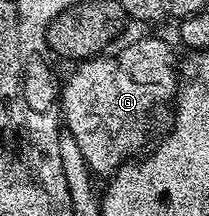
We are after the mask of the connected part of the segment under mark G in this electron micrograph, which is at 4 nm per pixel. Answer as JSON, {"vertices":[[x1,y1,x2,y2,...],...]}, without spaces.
{"vertices":[[141,38,138,42,133,42,130,46,125,46,118,52,117,58,109,58,110,56,98,56,96,58,86,58,80,63,78,70,73,70,69,74,69,79,64,79,63,85,59,90,59,101,61,104,61,116,63,119,64,129,67,131,68,137,75,140,75,144,79,144,79,148,83,152,83,160,87,160,90,171,94,175,112,176,120,166,125,165,138,153,137,149,145,142,145,137,149,134,149,121,153,118,153,110,160,108,164,102,172,103,179,89,179,58,173,55,173,50,161,38]]}

